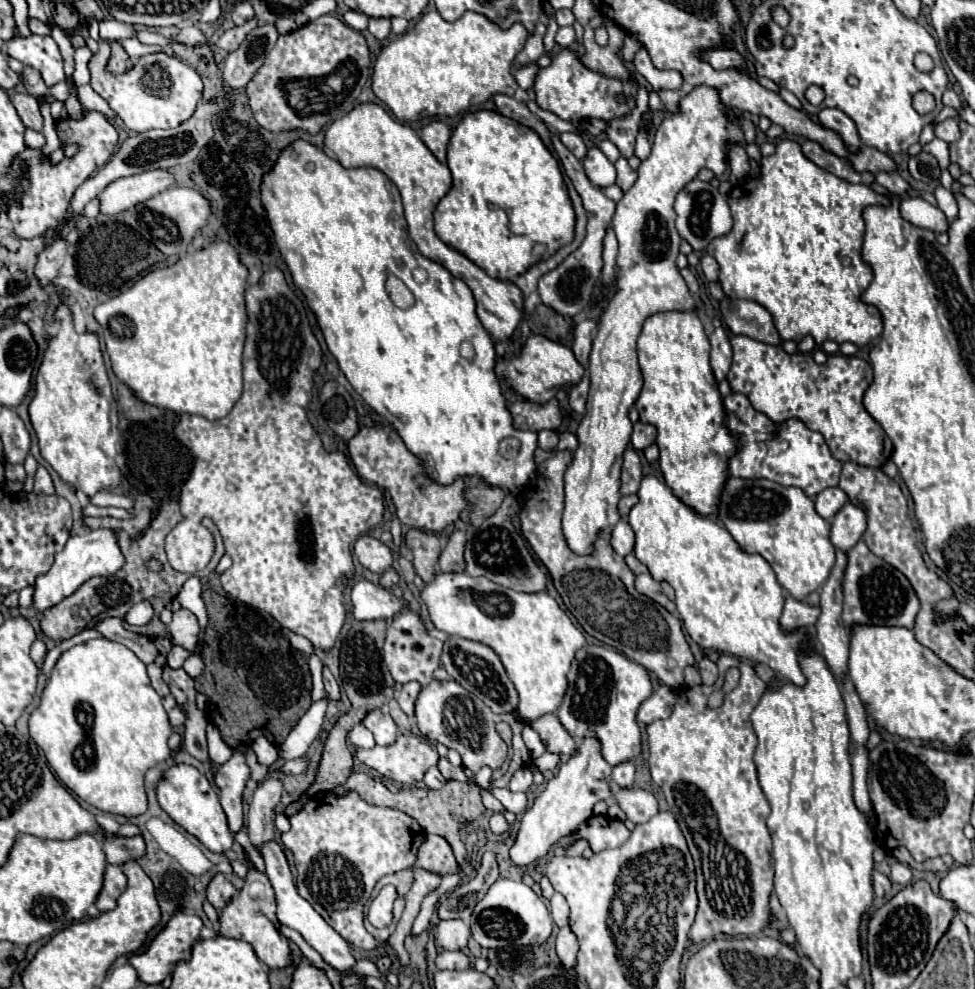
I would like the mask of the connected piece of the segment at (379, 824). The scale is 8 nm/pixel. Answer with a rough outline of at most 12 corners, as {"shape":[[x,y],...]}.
{"shape":[[356,792],[292,816],[298,894],[352,946],[398,954],[442,876],[416,870],[395,933],[362,926],[376,882],[424,830]]}

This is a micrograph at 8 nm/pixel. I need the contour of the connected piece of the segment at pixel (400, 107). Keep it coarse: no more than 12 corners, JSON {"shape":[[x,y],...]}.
{"shape":[[426,12],[372,92],[402,122],[514,96],[522,24]]}

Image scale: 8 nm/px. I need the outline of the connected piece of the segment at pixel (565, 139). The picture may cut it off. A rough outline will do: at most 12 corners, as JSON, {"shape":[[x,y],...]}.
{"shape":[[562,134],[562,144],[582,160],[588,152],[578,134]]}

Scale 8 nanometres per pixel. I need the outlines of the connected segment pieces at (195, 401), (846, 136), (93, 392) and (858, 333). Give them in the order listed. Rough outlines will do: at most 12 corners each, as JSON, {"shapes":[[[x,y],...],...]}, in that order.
{"shapes":[[[214,242],[94,310],[142,402],[242,396],[248,270]],[[824,108],[818,122],[836,132],[850,154],[860,152],[858,132],[842,110]],[[58,306],[28,412],[86,496],[116,488],[123,435],[98,336]],[[780,140],[706,252],[782,340],[882,334],[862,260],[890,200]]]}

